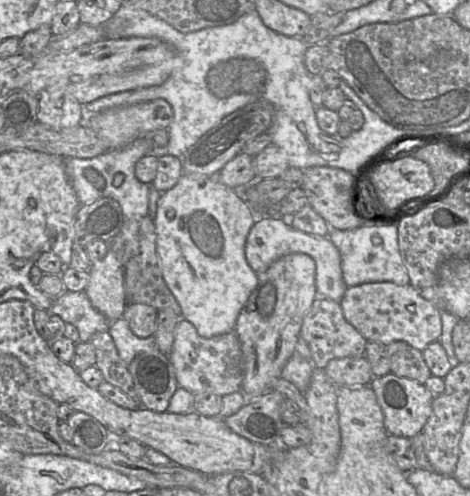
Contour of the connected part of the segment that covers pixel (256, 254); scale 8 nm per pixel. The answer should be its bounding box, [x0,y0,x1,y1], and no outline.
[245,215,347,302]

